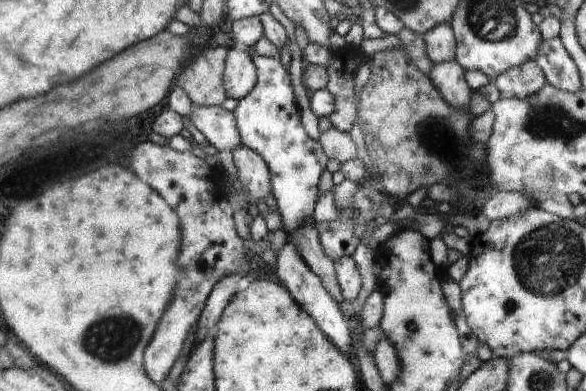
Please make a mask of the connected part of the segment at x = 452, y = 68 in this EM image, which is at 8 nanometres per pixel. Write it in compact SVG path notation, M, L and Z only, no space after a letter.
M454 59L433 64L428 76L437 86L437 90L454 108L468 110L473 90L464 77L465 69Z

